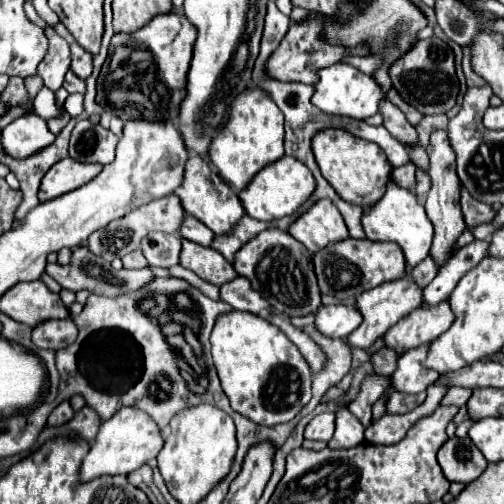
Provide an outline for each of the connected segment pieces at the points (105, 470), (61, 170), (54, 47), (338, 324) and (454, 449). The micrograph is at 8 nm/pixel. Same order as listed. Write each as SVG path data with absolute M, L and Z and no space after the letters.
M128 406L120 408L110 420L102 422L94 442L90 444L88 454L82 460L80 482L88 482L100 476L118 476L118 474L128 476L130 472L138 470L140 466L148 464L152 458L156 458L156 454L162 450L164 438L158 426L152 422L154 420L148 418L148 414L144 414L138 408L128 408Z
M64 158L64 160L56 162L42 178L38 198L40 198L40 202L46 202L46 200L58 198L66 192L72 192L72 190L80 188L82 184L90 182L100 170L102 170L100 164L82 164L78 160Z
M46 26L44 32L48 38L48 52L38 66L38 76L44 80L44 86L56 92L62 86L66 72L70 70L70 48L54 28Z
M330 304L320 306L316 312L316 328L330 338L346 338L350 336L362 322L360 312L354 306Z
M448 438L438 450L440 466L450 482L470 484L488 466L482 452L472 444L470 438Z

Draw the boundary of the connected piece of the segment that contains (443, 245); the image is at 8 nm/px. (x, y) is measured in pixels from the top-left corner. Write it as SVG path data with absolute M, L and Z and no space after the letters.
M440 128L432 130L426 152L430 158L428 174L432 178L432 188L430 188L428 200L426 200L426 214L428 214L430 222L434 224L434 244L432 244L430 254L434 256L434 260L438 264L444 264L450 258L450 248L452 248L454 240L466 230L464 216L460 210L460 180L456 176L456 154L448 142L448 132L440 130Z

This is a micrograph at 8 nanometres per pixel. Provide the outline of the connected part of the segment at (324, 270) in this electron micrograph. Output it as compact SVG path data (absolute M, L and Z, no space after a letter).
M346 238L320 248L320 252L314 252L312 264L314 264L314 274L318 278L320 292L334 296L338 300L358 296L364 290L370 290L382 282L390 282L406 276L406 260L404 254L400 252L400 246L388 242L376 244L372 240Z

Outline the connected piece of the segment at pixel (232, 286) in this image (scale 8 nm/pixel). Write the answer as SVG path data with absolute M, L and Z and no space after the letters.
M242 276L224 284L224 288L220 288L220 298L228 302L234 310L242 312L260 314L262 310L272 310L272 306L256 290L252 290L250 282L244 280Z

